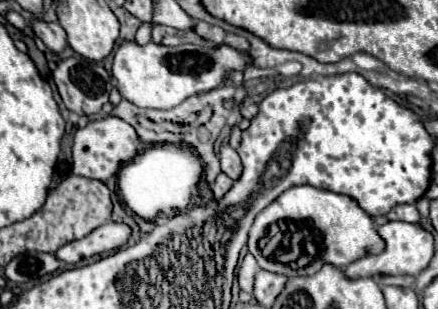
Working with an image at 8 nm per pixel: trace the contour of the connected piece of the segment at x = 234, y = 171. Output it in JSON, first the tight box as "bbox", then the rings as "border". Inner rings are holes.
{"bbox":[219,146,243,180],"border":[[[221,146],[219,158],[221,158],[221,170],[223,170],[231,180],[239,180],[239,178],[241,178],[241,172],[243,172],[239,154],[237,154],[231,146]]]}

